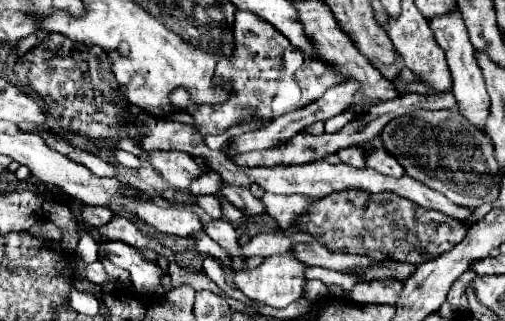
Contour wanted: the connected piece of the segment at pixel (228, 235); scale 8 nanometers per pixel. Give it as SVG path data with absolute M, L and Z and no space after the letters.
M212 220L212 222L206 224L204 232L234 256L232 258L234 260L234 270L244 266L242 256L240 256L240 244L236 240L236 228L234 228L232 222L228 222L228 220Z

